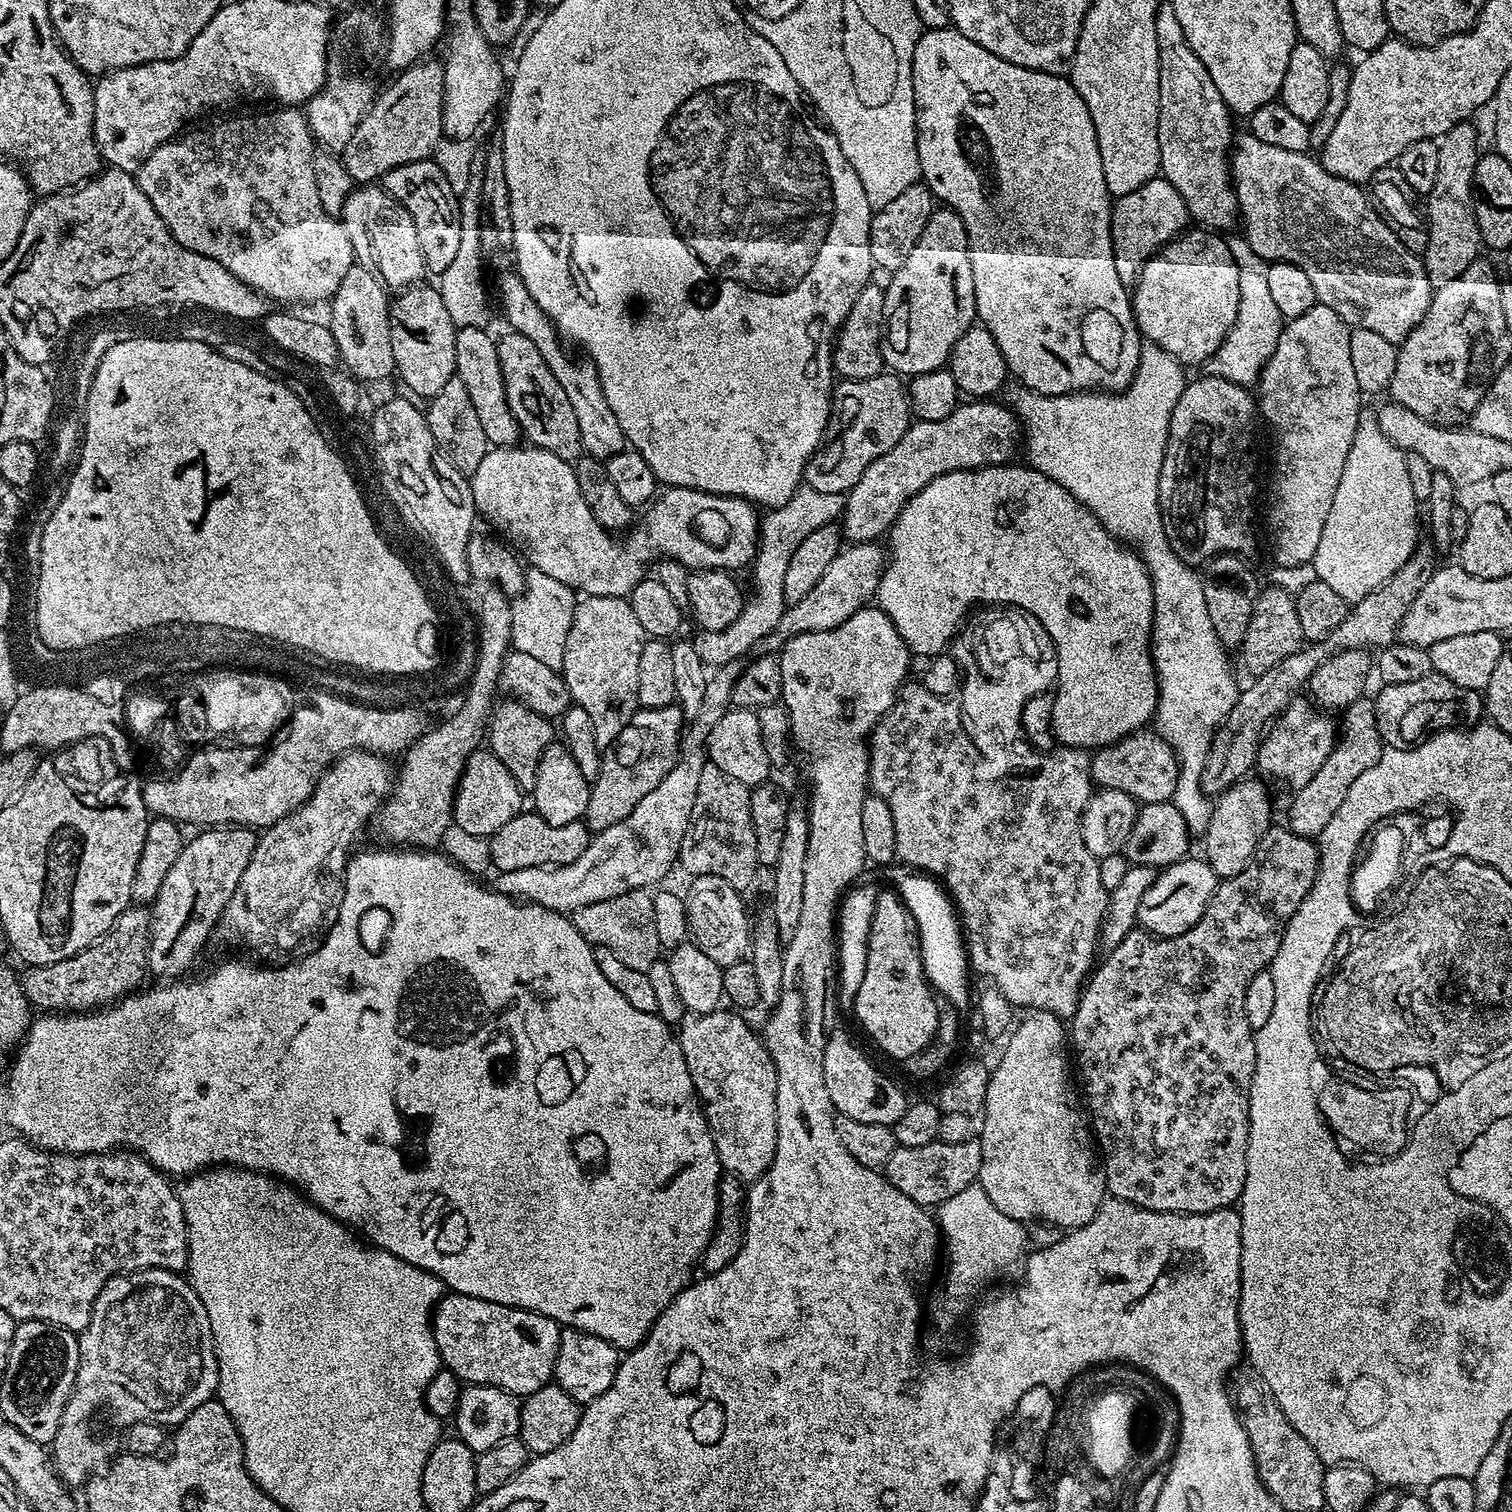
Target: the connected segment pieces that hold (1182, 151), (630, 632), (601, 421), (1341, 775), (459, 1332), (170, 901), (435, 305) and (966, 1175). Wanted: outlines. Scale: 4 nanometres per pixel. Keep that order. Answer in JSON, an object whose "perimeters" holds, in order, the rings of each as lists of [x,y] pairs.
{"perimeters":[[[[1170,2],[1161,3],[1154,18],[1158,33],[1158,110],[1159,175],[1182,194],[1186,210],[1197,225],[1208,230],[1224,230],[1238,220],[1236,191],[1232,189],[1230,153],[1234,147],[1233,113],[1226,106],[1214,78],[1202,66],[1198,54],[1190,50],[1186,33]]],[[[584,596],[574,610],[570,634],[566,634],[566,654],[562,675],[575,707],[590,716],[594,738],[601,746],[615,745],[618,734],[638,711],[638,661],[645,642],[642,625],[623,596]]],[[[514,270],[504,272],[496,280],[496,292],[500,295],[500,308],[508,319],[507,327],[518,334],[526,334],[534,346],[546,358],[546,366],[554,373],[554,378],[566,390],[566,398],[574,410],[574,418],[578,421],[578,430],[582,434],[582,446],[587,455],[595,460],[607,461],[614,454],[625,451],[626,441],[622,426],[618,426],[618,418],[614,418],[614,410],[610,410],[610,402],[606,402],[606,394],[602,394],[602,382],[598,378],[598,370],[591,360],[571,356],[563,348],[562,337],[552,319],[530,298],[530,290],[526,290],[526,282]]],[[[1371,699],[1355,700],[1343,709],[1342,716],[1344,724],[1342,720],[1342,727],[1338,732],[1339,743],[1330,754],[1330,758],[1322,762],[1318,774],[1314,774],[1314,778],[1310,778],[1306,786],[1291,793],[1292,801],[1288,804],[1286,827],[1294,834],[1319,837],[1320,832],[1326,830],[1330,818],[1334,818],[1338,806],[1342,806],[1343,800],[1346,799],[1346,790],[1354,786],[1354,778],[1358,778],[1358,774],[1366,774],[1366,770],[1370,770],[1370,766],[1378,762],[1380,753],[1386,747],[1376,725],[1376,705]]],[[[454,1291],[441,1296],[432,1312],[432,1333],[441,1365],[449,1368],[465,1385],[489,1384],[513,1392],[518,1398],[534,1394],[534,1390],[546,1386],[553,1379],[560,1329],[561,1325],[537,1312],[486,1302],[482,1298],[470,1298]]],[[[220,826],[215,830],[204,830],[201,836],[196,836],[187,841],[178,854],[178,862],[166,874],[162,882],[162,890],[158,890],[155,900],[150,905],[152,913],[152,943],[148,949],[148,972],[156,978],[180,978],[184,971],[196,960],[196,955],[204,948],[204,943],[213,939],[216,931],[216,923],[220,920],[222,910],[226,902],[234,894],[238,886],[238,878],[242,878],[242,872],[246,870],[246,862],[256,849],[257,833],[251,828],[239,826]]],[[[409,286],[391,301],[388,309],[390,318],[390,346],[394,350],[395,375],[413,392],[411,395],[431,398],[456,375],[454,342],[458,327],[450,318],[442,302],[439,287]]],[[[969,1138],[966,1142],[942,1142],[938,1139],[926,1146],[897,1146],[894,1154],[890,1154],[890,1158],[884,1163],[882,1174],[891,1182],[894,1190],[902,1190],[902,1194],[906,1194],[906,1198],[910,1198],[915,1204],[939,1206],[946,1202],[946,1198],[954,1198],[954,1194],[966,1190],[966,1186],[977,1183],[981,1166],[982,1146],[979,1139]]]]}

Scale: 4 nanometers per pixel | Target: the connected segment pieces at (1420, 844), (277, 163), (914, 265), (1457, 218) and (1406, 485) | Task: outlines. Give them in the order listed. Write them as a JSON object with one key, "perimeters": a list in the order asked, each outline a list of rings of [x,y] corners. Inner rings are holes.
{"perimeters":[[[[1428,800],[1428,804],[1420,804],[1420,808],[1396,808],[1396,812],[1372,820],[1372,824],[1360,832],[1356,852],[1352,852],[1352,864],[1348,864],[1352,876],[1350,886],[1355,892],[1354,910],[1364,918],[1371,912],[1377,912],[1375,915],[1380,918],[1395,912],[1404,905],[1412,893],[1412,885],[1425,870],[1448,863],[1448,840],[1452,840],[1452,808],[1444,808],[1440,800]],[[1428,852],[1432,852],[1432,860],[1428,860]],[[1375,872],[1376,880],[1372,880]]],[[[280,106],[275,110],[277,112],[260,112],[257,116],[236,116],[233,120],[224,120],[221,124],[214,125],[213,128],[202,129],[201,132],[185,131],[179,138],[168,140],[162,146],[155,148],[144,159],[142,166],[134,175],[142,194],[146,194],[146,198],[150,198],[150,202],[154,206],[154,210],[158,210],[162,222],[166,222],[170,234],[182,246],[186,246],[206,258],[214,258],[214,262],[226,266],[226,270],[230,270],[230,274],[234,274],[234,278],[238,278],[246,286],[258,290],[262,295],[267,296],[269,301],[281,300],[284,303],[281,305],[284,306],[296,306],[292,305],[296,303],[316,304],[319,300],[328,302],[338,290],[338,286],[342,286],[342,278],[346,278],[346,270],[354,267],[352,243],[343,223],[326,210],[322,210],[322,201],[318,198],[318,182],[314,182],[314,166],[312,165],[314,141],[312,132],[308,129],[308,119],[296,106]]],[[[947,206],[937,207],[922,230],[910,258],[901,268],[892,273],[890,286],[884,289],[884,323],[880,349],[884,368],[901,378],[911,378],[941,371],[952,357],[954,346],[966,330],[977,323],[976,299],[974,298],[974,270],[970,270],[968,235],[962,218]]],[[[1475,123],[1455,124],[1439,141],[1438,174],[1434,190],[1426,194],[1426,239],[1428,245],[1422,254],[1424,268],[1433,282],[1458,278],[1466,266],[1481,255],[1480,231],[1472,205],[1474,166],[1481,158],[1482,149],[1476,145]]],[[[1361,415],[1358,430],[1354,430],[1354,442],[1350,442],[1350,454],[1346,454],[1346,466],[1342,466],[1342,478],[1338,481],[1337,492],[1334,493],[1334,506],[1330,506],[1330,515],[1326,517],[1326,526],[1322,526],[1322,538],[1318,538],[1318,550],[1311,562],[1311,567],[1316,568],[1315,579],[1326,582],[1326,586],[1331,586],[1337,594],[1342,594],[1342,598],[1349,602],[1366,598],[1374,590],[1378,590],[1410,559],[1418,547],[1418,541],[1416,541],[1416,508],[1418,508],[1418,501],[1414,498],[1414,490],[1410,487],[1410,478],[1406,475],[1406,453],[1404,449],[1394,446],[1394,442],[1390,442],[1390,438],[1386,438],[1386,434],[1382,434],[1375,415]]]]}

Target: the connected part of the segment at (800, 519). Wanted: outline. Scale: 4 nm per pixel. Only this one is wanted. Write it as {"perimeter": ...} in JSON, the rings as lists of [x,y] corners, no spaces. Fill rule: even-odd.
{"perimeter":[[[801,483],[785,506],[767,511],[760,521],[760,537],[757,540],[756,557],[752,563],[754,570],[754,590],[749,595],[738,618],[720,631],[701,631],[694,643],[704,664],[717,668],[732,660],[741,659],[746,652],[751,653],[757,642],[772,632],[781,621],[786,607],[785,578],[790,566],[791,555],[798,550],[800,543],[814,530],[837,521],[844,511],[845,493],[827,494],[814,490],[809,484]]]}

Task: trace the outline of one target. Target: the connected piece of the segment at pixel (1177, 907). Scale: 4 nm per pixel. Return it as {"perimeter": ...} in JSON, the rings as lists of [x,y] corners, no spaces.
{"perimeter":[[[1185,858],[1170,867],[1157,871],[1156,881],[1142,894],[1136,915],[1139,927],[1153,936],[1186,934],[1202,918],[1206,906],[1216,889],[1218,878],[1203,858]]]}

